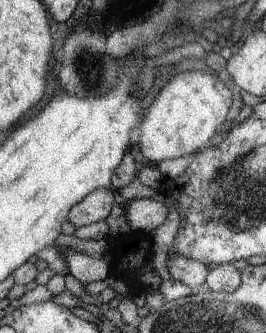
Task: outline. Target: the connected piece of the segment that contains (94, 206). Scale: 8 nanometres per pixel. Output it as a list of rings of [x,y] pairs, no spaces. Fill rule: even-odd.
[[[95,189],[70,211],[69,221],[76,227],[105,221],[111,209],[119,203],[119,197],[110,189]]]

